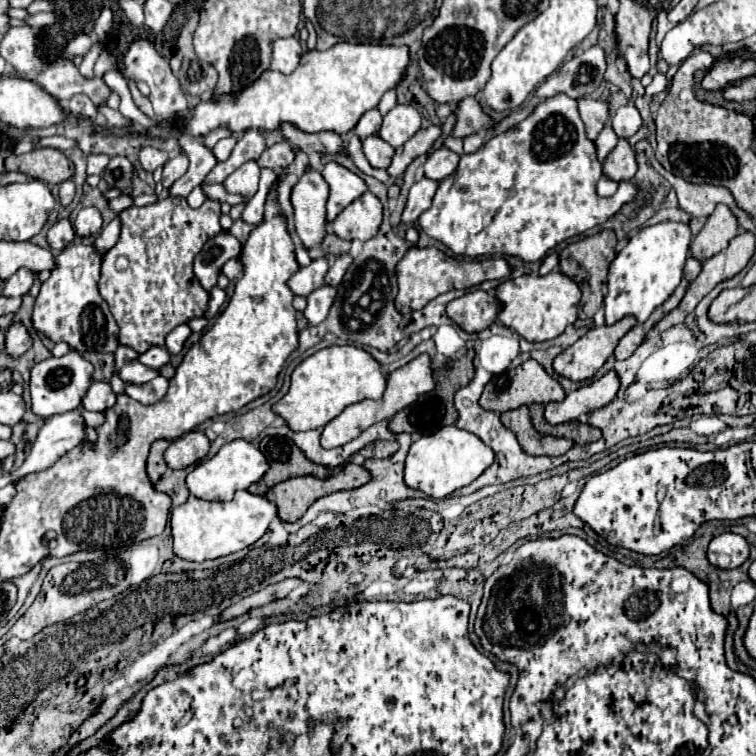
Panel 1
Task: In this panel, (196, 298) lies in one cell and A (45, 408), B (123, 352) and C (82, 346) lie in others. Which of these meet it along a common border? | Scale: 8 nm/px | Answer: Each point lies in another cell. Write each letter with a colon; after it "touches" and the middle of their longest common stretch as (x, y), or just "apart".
A: apart
B: touches (130, 347)
C: touches (106, 302)

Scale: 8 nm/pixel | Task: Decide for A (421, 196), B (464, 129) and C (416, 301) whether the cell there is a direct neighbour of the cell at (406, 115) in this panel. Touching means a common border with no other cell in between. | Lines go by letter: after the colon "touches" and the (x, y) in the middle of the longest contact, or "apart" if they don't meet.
A: apart
B: apart
C: apart

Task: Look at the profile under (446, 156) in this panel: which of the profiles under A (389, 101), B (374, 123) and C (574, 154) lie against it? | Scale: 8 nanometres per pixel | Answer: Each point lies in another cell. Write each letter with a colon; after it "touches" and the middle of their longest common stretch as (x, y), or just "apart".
A: apart
B: apart
C: touches (452, 172)

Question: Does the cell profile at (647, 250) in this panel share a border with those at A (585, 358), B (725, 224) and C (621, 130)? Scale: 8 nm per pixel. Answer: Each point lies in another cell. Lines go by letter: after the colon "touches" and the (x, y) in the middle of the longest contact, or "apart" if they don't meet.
A: touches (622, 318)
B: touches (689, 245)
C: apart

